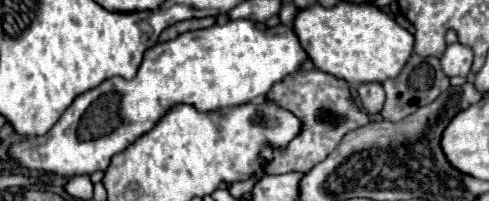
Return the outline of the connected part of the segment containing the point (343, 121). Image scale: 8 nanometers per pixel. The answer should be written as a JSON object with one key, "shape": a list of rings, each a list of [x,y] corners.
{"shape":[[[318,69],[298,71],[298,73],[288,75],[286,79],[276,83],[268,91],[266,99],[278,103],[284,109],[290,109],[304,123],[302,133],[286,149],[274,151],[272,163],[266,163],[266,167],[264,167],[268,175],[282,175],[282,173],[290,173],[290,171],[306,173],[308,169],[312,169],[314,165],[324,161],[328,157],[328,153],[332,153],[332,149],[336,149],[336,145],[348,131],[354,131],[368,123],[368,115],[362,113],[350,99],[348,83],[342,79],[336,79],[334,75],[318,71]]]}

